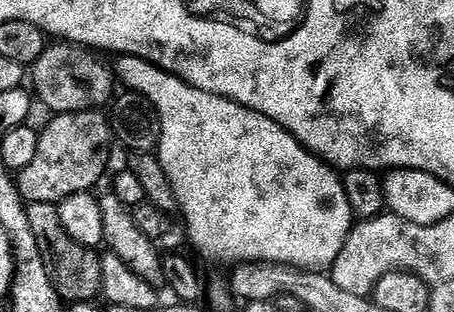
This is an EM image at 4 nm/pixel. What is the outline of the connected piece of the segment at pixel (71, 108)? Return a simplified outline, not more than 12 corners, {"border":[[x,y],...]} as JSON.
{"border":[[52,41],[29,70],[52,115],[106,107],[112,67]]}

